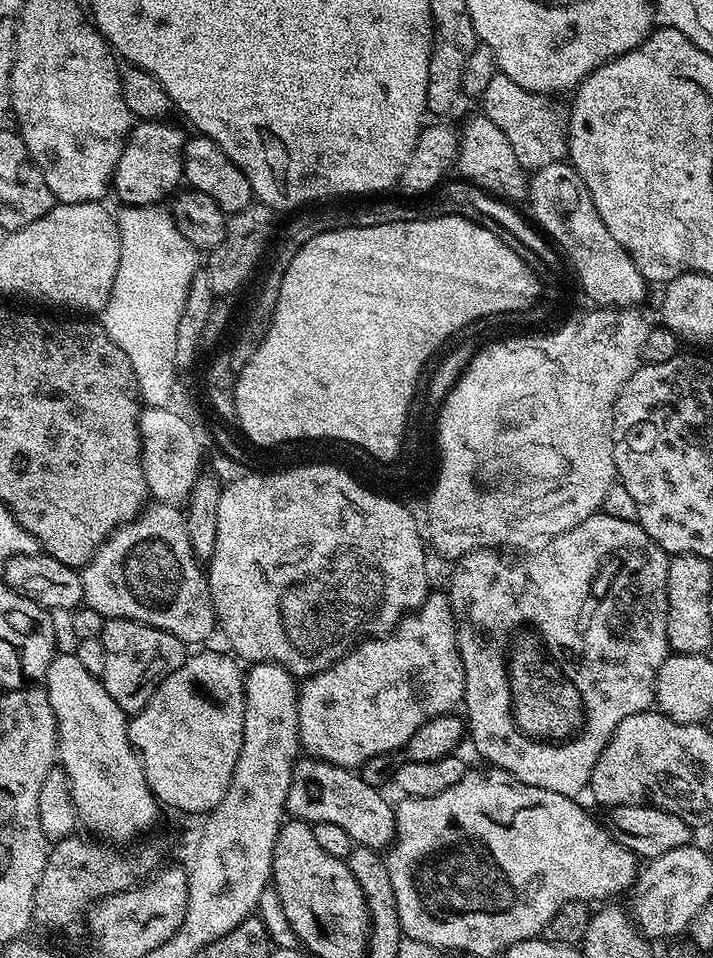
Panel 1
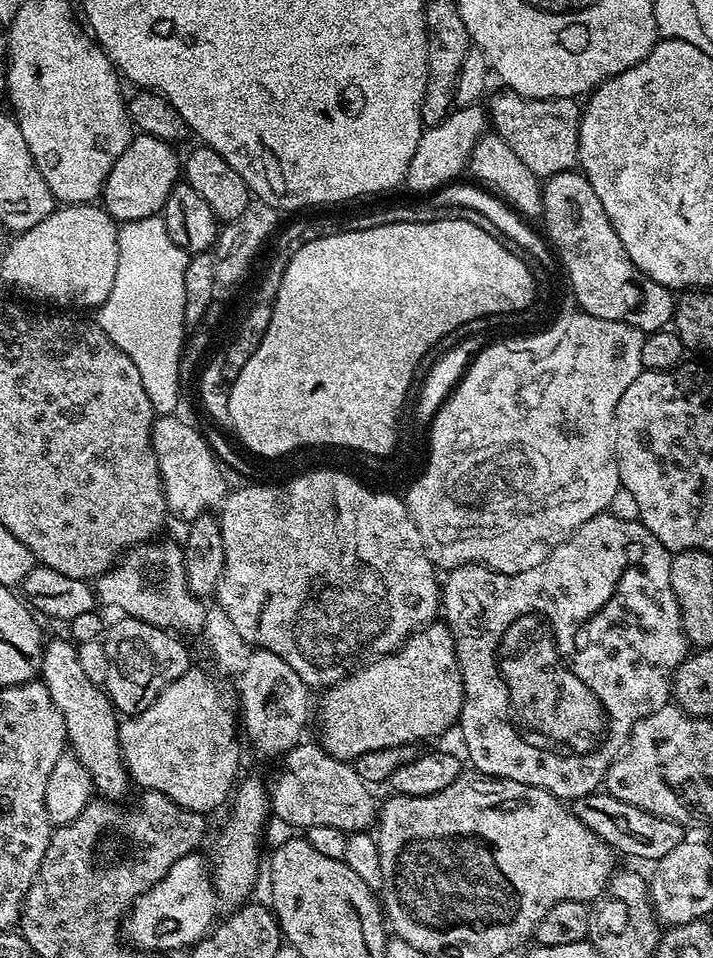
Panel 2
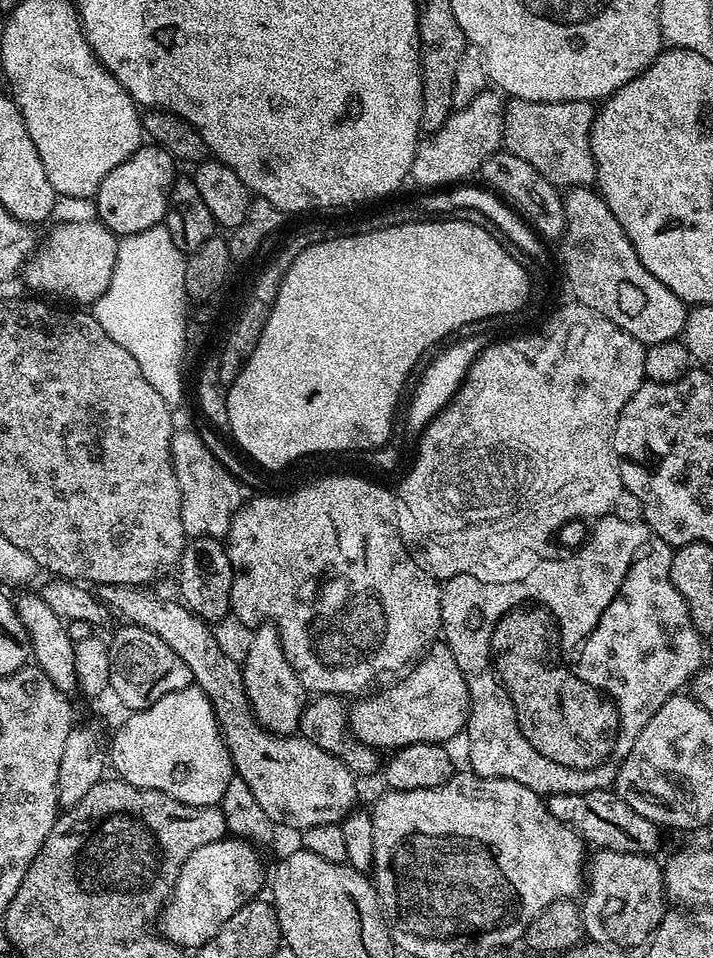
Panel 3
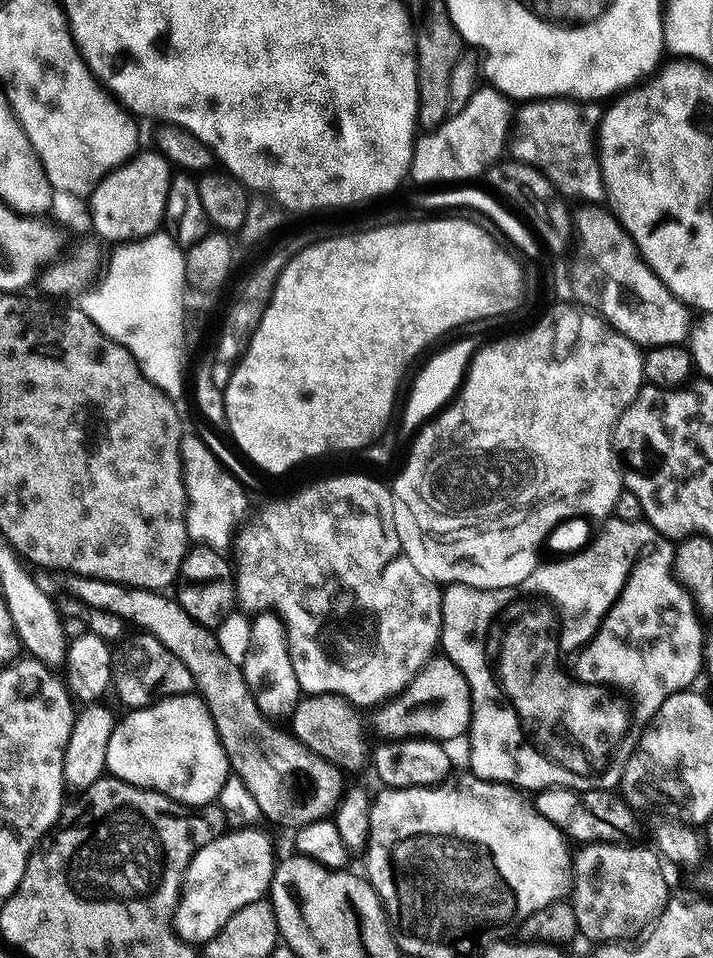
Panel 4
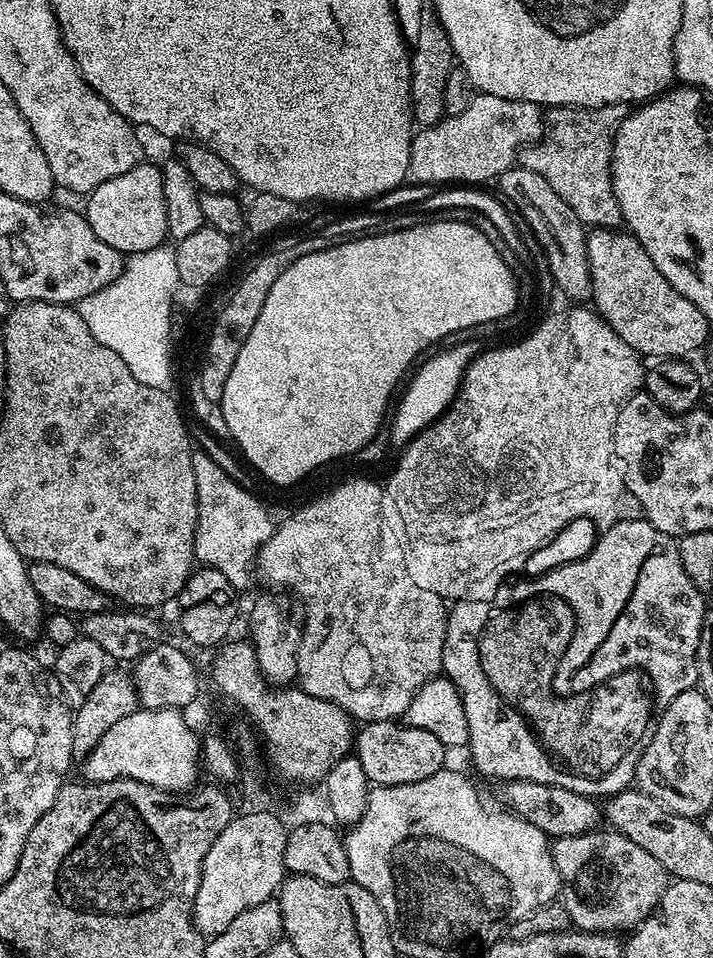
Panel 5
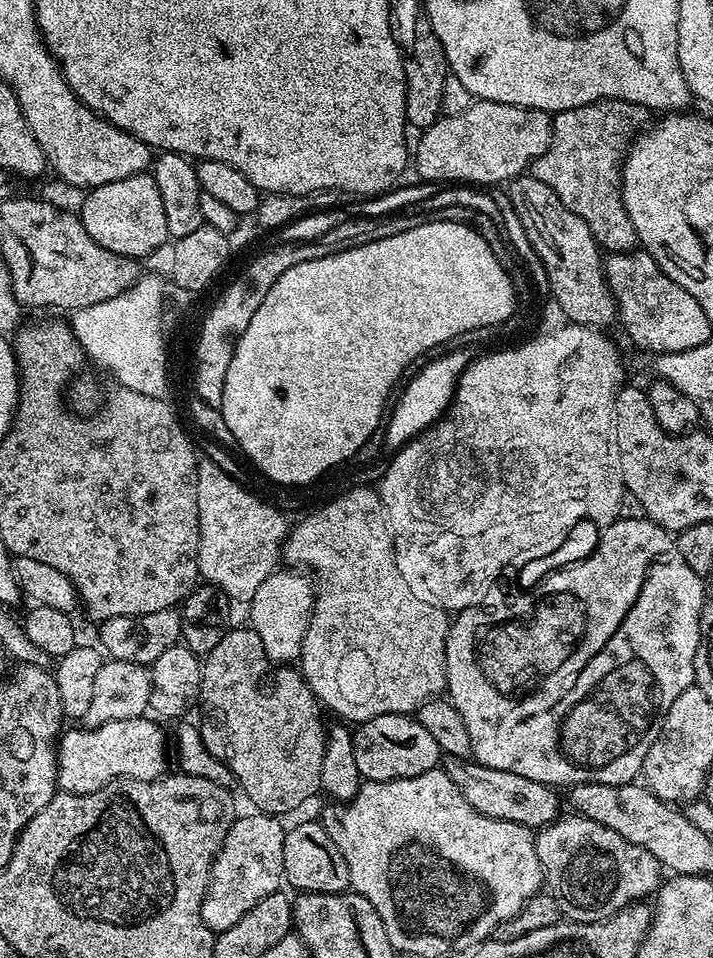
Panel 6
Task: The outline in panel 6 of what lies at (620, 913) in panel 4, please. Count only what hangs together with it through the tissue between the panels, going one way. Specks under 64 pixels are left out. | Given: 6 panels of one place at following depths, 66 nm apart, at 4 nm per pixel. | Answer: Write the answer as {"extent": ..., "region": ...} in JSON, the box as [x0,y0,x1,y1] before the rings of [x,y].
{"extent":[535,815,662,922],"region":[[[569,815],[535,833],[542,884],[560,907],[561,917],[572,922],[608,920],[659,889],[662,867],[653,854],[628,842],[609,826],[582,815]]]}

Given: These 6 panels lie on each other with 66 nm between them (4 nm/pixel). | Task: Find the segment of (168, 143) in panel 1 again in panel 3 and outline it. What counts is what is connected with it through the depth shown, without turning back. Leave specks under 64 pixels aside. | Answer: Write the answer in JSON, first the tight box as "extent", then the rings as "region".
{"extent":[94,142,178,238],"region":[[[151,142],[141,143],[140,148],[134,150],[130,158],[126,158],[126,162],[114,166],[114,170],[102,178],[102,186],[94,197],[95,215],[100,223],[118,238],[163,225],[168,209],[168,195],[172,183],[178,178],[176,167],[177,161],[165,148],[159,148]]]}

